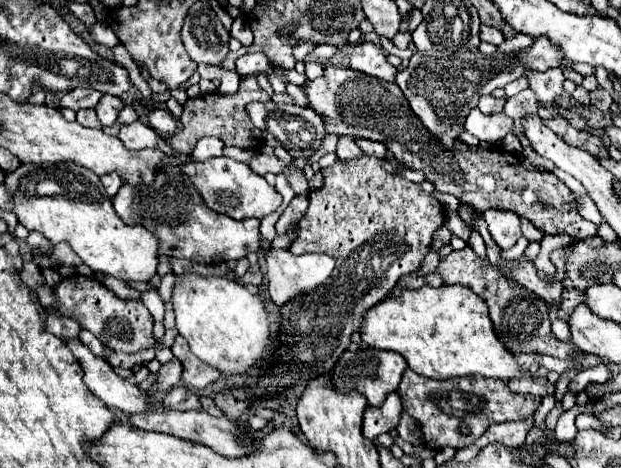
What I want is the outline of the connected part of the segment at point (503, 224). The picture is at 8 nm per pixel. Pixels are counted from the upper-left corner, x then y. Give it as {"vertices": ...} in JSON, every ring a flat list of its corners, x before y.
{"vertices":[[488,210,488,212,484,212,484,220,488,224,488,230,490,230,494,242,502,250,512,248,516,244,516,240,522,236,520,234,520,216,516,212]]}

